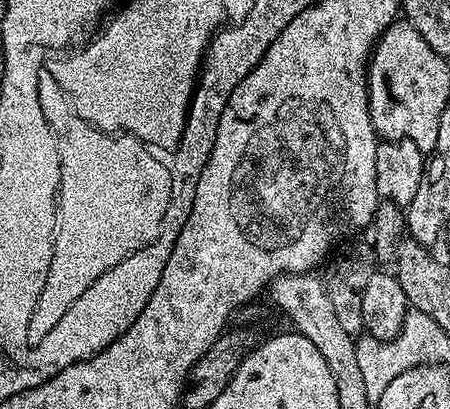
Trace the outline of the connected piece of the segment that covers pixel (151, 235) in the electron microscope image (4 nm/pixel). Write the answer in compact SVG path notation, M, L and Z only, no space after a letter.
M44 73L37 82L37 102L41 102L41 114L45 114L45 122L49 122L51 132L57 142L57 154L61 166L59 179L59 206L55 226L55 249L49 266L49 278L45 278L45 290L41 290L41 298L37 298L37 306L33 306L33 314L29 317L28 345L41 342L53 326L61 322L65 310L105 274L105 270L113 270L117 262L129 258L141 246L149 246L159 236L161 220L165 218L165 210L171 197L171 169L166 163L158 160L156 153L146 144L135 144L131 140L108 140L98 132L84 127L75 116L68 111L63 96L55 88L51 76Z

